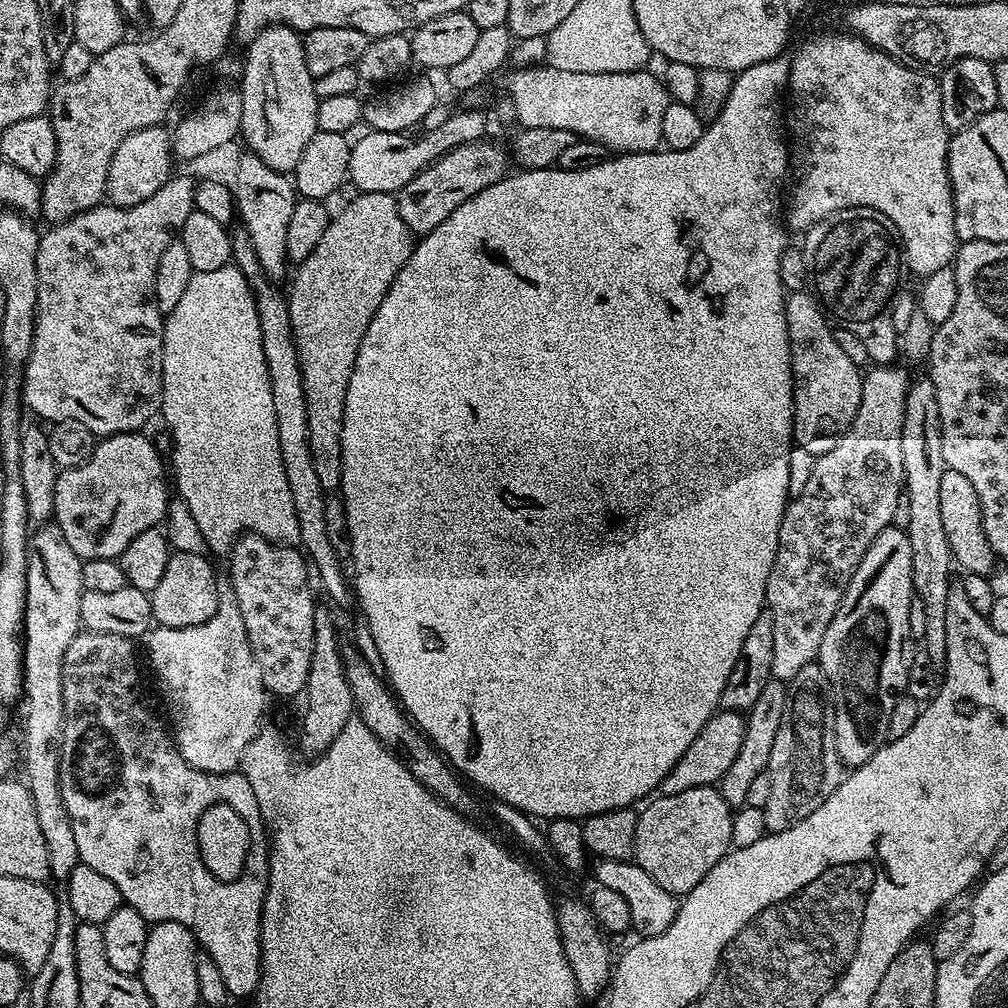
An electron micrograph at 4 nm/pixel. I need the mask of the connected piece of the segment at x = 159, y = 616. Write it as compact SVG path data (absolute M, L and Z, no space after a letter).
M173 551L166 562L166 570L158 586L150 593L152 619L161 628L185 628L198 626L209 620L218 607L218 587L212 564L207 555Z

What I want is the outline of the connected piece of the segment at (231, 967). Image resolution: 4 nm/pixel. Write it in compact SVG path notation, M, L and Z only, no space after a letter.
M81 630L70 642L70 650L64 655L62 674L64 689L64 733L60 743L60 785L62 786L62 802L66 802L66 814L70 814L70 826L74 826L74 843L78 845L80 863L90 866L90 870L98 870L118 886L121 901L127 907L138 910L145 920L159 922L169 920L178 922L191 930L197 945L214 958L214 966L226 982L229 997L251 997L260 986L260 915L264 909L264 895L268 892L268 869L270 867L270 840L266 835L266 825L260 816L260 803L254 798L254 790L250 790L250 782L239 771L204 772L200 768L191 768L188 760L176 748L171 731L165 721L152 716L150 709L144 705L140 692L136 687L140 684L140 660L136 657L136 648L131 639L118 634L102 634Z

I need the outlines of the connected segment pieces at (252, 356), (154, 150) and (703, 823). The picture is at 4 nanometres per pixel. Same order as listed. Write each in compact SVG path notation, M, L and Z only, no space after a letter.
M231 263L222 266L218 270L206 270L205 272L193 272L190 282L186 286L186 291L182 293L182 299L179 300L178 306L174 306L174 310L167 313L164 321L164 349L162 350L162 382L164 383L164 393L162 394L162 402L160 403L160 411L162 420L168 423L166 429L167 435L171 437L170 454L170 476L174 481L174 488L178 491L179 499L189 508L190 514L193 515L194 521L198 524L203 538L207 544L207 551L231 553L233 544L236 543L241 534L255 534L257 536L265 536L267 540L275 540L281 544L291 545L293 542L299 541L298 534L298 514L294 514L294 498L290 498L290 482L286 482L286 466L282 466L282 450L278 446L278 422L274 418L274 394L270 394L270 374L268 368L264 364L264 351L262 350L262 330L258 326L258 310L256 309L256 297L252 294L252 287L248 285L248 279L242 274L242 270L238 270L236 265Z
M160 124L142 130L134 130L126 138L122 138L122 146L114 150L114 158L110 158L110 174L106 174L107 203L115 208L138 206L138 202L146 202L154 190L158 190L174 175L174 157L170 132Z
M716 786L688 789L670 795L660 794L652 799L643 805L644 812L642 808L636 818L634 860L663 890L669 891L674 897L683 898L694 890L694 886L698 886L698 882L702 882L702 878L706 878L706 874L710 874L710 870L714 870L714 866L718 866L721 858L727 856L732 848L734 808L724 801L719 787Z

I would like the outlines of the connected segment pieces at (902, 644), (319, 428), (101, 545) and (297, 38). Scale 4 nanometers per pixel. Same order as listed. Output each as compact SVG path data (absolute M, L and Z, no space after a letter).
M890 526L870 542L870 550L858 562L854 578L850 578L842 602L826 626L826 638L822 638L818 663L832 684L834 706L834 740L838 746L840 763L849 769L860 768L886 743L890 714L900 699L912 672L912 631L910 630L910 602L912 591L912 563L910 562L910 538L903 527Z
M362 192L353 195L353 197L353 200L337 216L335 213L329 219L326 234L322 234L318 246L314 246L314 254L310 254L310 258L299 261L297 268L300 269L297 270L296 277L292 280L292 289L287 289L286 292L288 309L290 310L290 326L296 339L298 362L302 366L302 382L306 390L306 426L310 438L310 458L314 458L314 471L318 474L318 482L322 482L324 491L328 494L335 493L339 489L340 479L342 478L342 422L344 421L344 407L346 406L346 386L350 386L350 374L354 370L354 362L358 358L358 346L362 342L362 338L366 334L378 306L382 306L382 298L386 298L394 278L398 278L398 270L402 270L402 266L406 266L414 247L414 234L406 226L406 222L402 222L402 218L398 214L396 196L393 193Z
M140 432L106 436L95 445L91 459L77 468L65 468L57 475L54 523L66 534L70 550L78 553L81 561L119 558L139 532L155 528L165 519L170 503L166 460L160 457L161 449L153 441L152 444Z
M273 26L260 29L259 34L247 41L248 57L244 60L244 77L238 80L242 96L242 120L239 135L244 138L247 151L252 152L266 166L285 174L295 173L298 158L306 150L306 142L314 138L318 131L318 106L320 101L316 94L316 81L306 70L306 54L301 33L293 28Z

